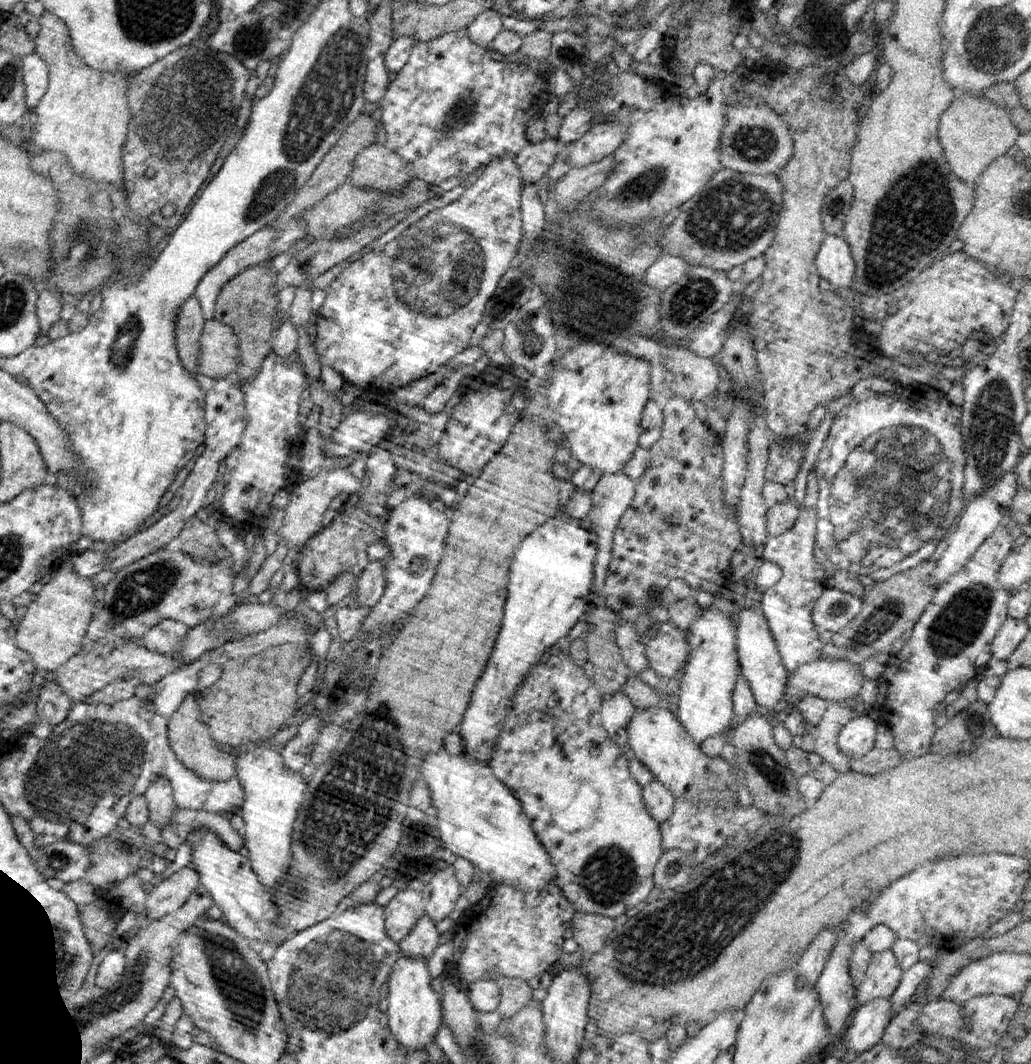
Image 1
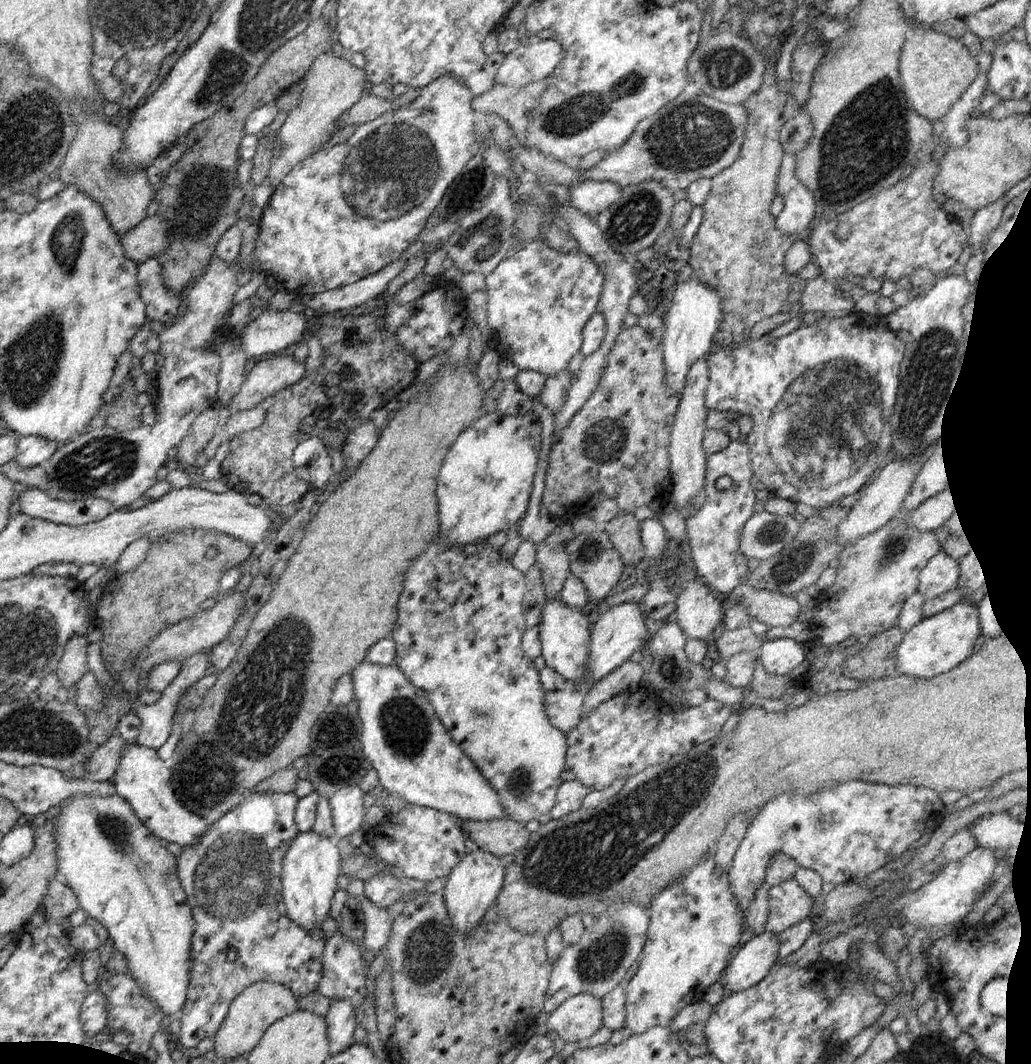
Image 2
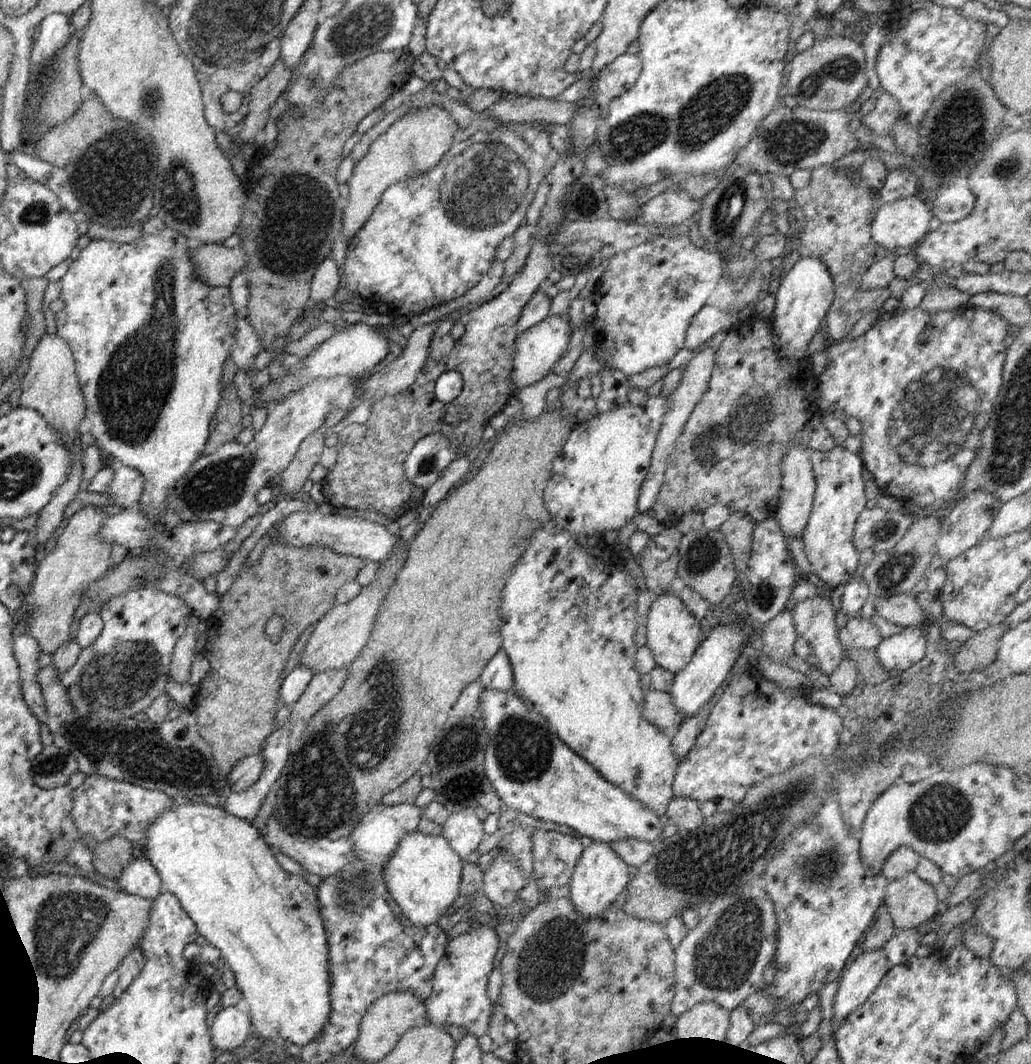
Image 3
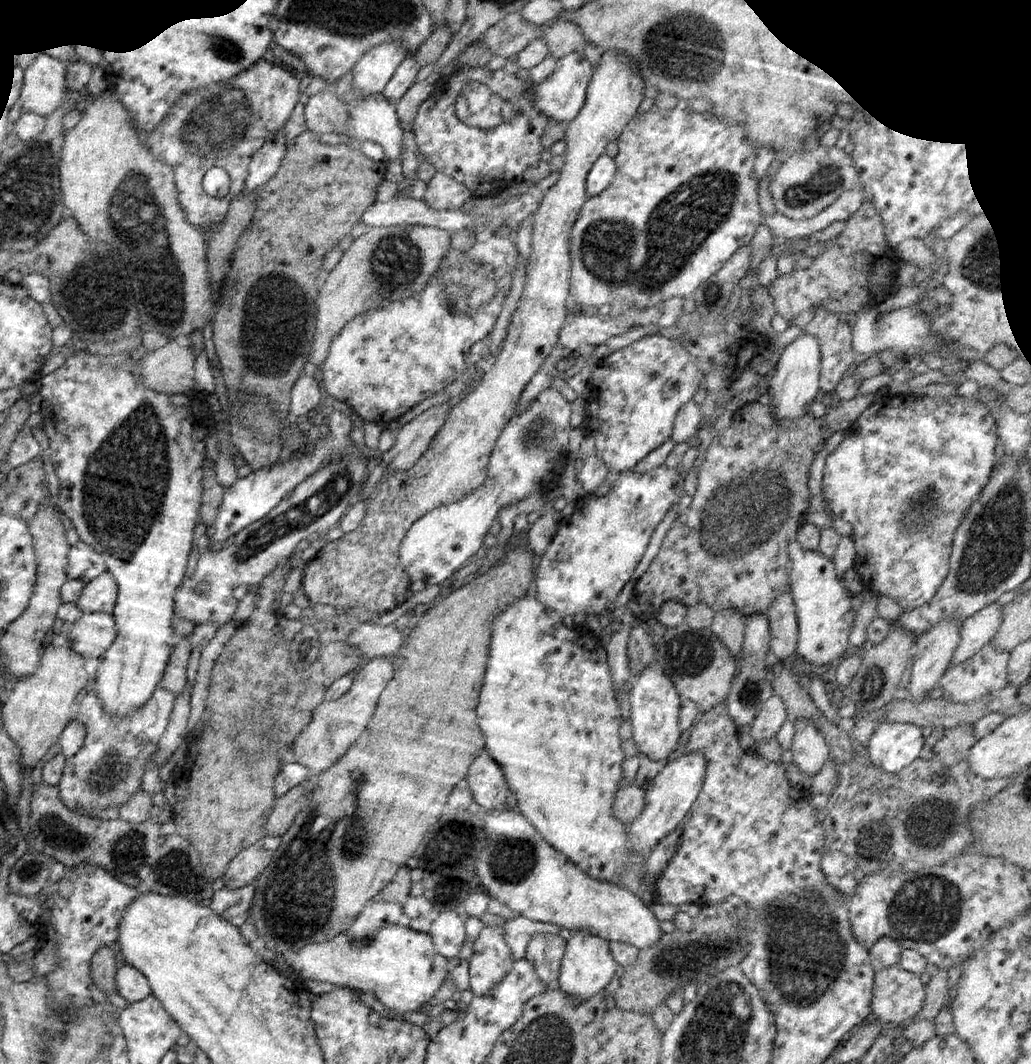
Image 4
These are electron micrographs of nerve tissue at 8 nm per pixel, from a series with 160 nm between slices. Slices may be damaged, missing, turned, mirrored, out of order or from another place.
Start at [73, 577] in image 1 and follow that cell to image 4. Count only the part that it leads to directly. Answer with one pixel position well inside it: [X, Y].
[40, 707]

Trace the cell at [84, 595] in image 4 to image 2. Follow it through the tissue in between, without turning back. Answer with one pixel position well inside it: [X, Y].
[35, 451]

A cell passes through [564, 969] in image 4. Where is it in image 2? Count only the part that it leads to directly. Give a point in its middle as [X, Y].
[476, 882]

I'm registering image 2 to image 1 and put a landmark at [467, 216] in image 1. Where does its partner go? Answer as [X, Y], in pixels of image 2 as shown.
[421, 120]

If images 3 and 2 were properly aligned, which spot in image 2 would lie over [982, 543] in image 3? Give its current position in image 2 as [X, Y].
[873, 547]

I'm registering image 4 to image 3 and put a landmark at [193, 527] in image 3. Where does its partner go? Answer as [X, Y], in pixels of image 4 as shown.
[178, 630]

